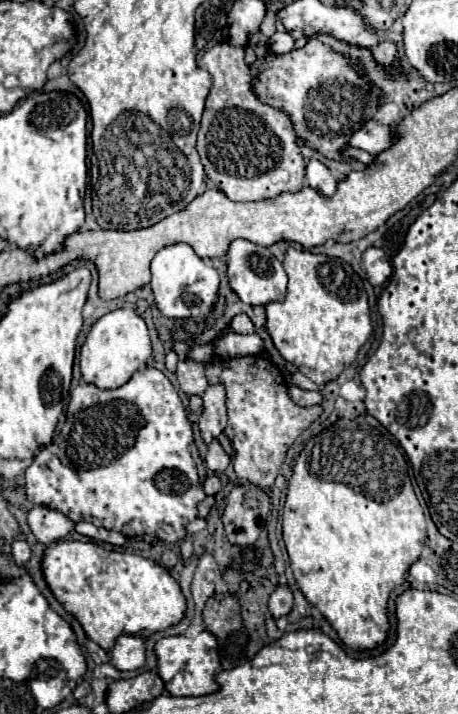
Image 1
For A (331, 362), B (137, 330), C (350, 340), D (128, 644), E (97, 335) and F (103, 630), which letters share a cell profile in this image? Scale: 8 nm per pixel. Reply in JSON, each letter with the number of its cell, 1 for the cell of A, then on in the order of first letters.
{"A":1,"B":2,"C":1,"D":3,"E":2,"F":4}

